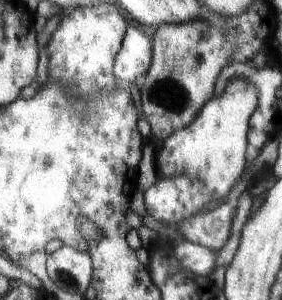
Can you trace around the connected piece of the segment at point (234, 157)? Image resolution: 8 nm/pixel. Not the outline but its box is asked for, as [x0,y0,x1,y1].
[156,78,257,200]

